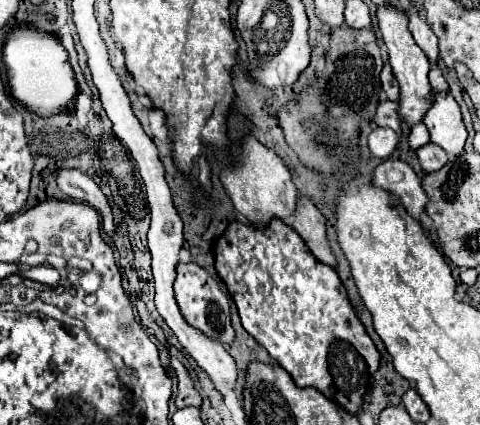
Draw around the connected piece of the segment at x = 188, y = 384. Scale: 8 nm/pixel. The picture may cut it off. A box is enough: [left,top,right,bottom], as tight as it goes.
[171,357,201,409]

